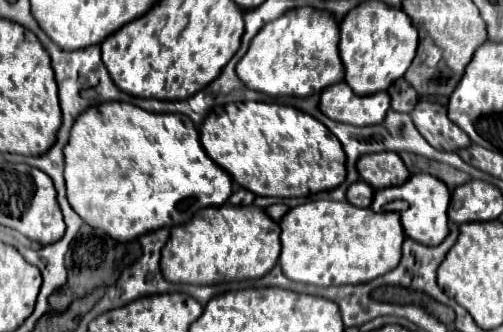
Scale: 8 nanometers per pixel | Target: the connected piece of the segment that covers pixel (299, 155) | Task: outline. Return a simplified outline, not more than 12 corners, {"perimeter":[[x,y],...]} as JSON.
{"perimeter":[[288,105],[202,123],[208,157],[264,197],[332,191],[340,141]]}

